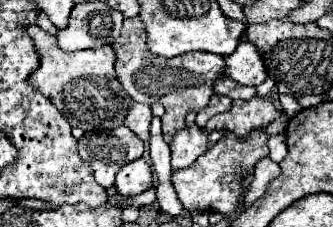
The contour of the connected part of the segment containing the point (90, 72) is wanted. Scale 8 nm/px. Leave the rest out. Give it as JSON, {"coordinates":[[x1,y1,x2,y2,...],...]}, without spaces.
{"coordinates":[[30,25,26,27,26,31,34,41,40,59,40,67,28,77,28,83,44,97,48,97,72,127,80,127,82,131,100,131,116,129,124,123,124,115,132,105,132,99,124,95,120,81,114,75,116,57,110,45,90,51,66,53,60,51,56,37,44,33,38,25]]}

